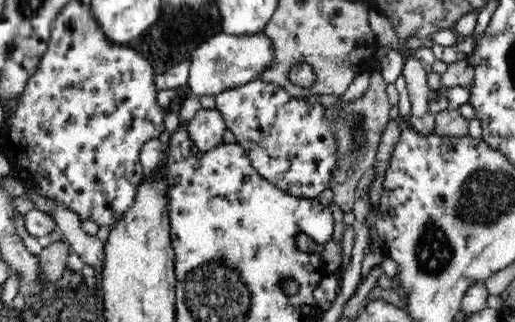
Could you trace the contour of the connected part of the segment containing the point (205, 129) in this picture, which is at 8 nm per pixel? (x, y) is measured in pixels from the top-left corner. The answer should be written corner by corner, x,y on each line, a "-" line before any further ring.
200,109
187,124
189,137
197,154
208,152
223,142
222,134
226,132
224,118
214,109

